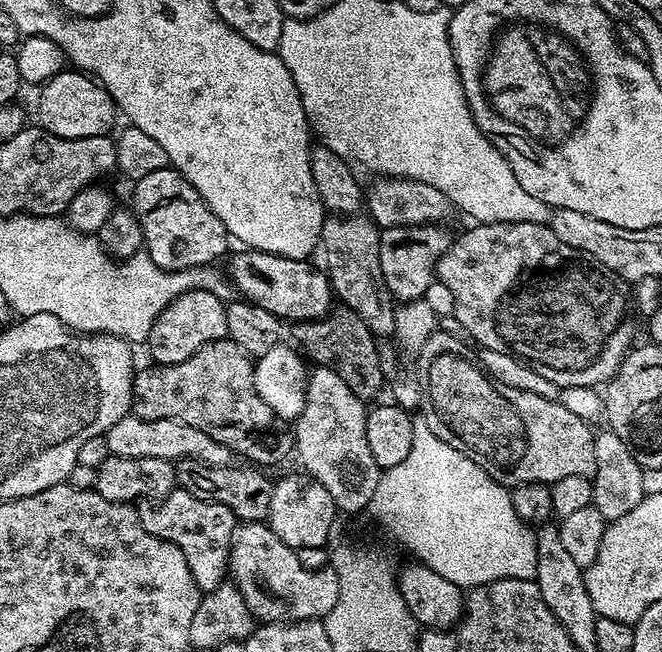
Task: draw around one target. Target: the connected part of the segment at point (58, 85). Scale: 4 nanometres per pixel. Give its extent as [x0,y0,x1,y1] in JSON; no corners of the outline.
[36,70,118,138]

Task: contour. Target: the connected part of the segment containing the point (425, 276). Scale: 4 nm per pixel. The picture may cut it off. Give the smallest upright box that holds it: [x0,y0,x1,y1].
[380,224,453,302]

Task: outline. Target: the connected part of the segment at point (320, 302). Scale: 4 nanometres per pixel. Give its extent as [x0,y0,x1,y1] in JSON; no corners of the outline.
[226,251,334,322]

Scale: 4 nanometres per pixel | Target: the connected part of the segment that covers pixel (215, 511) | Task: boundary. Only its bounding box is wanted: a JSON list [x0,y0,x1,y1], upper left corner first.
[138,486,238,593]

